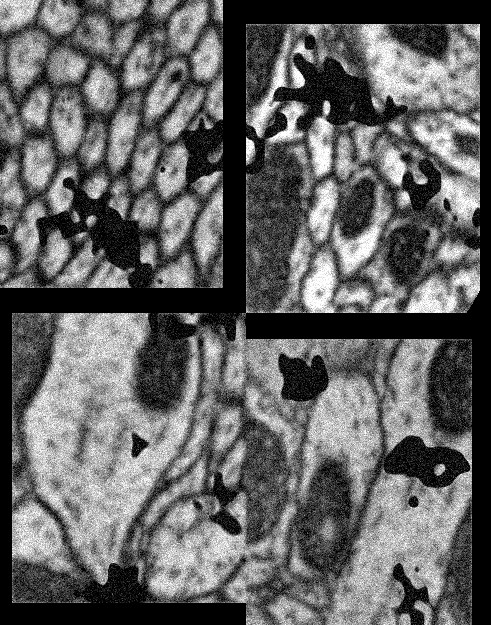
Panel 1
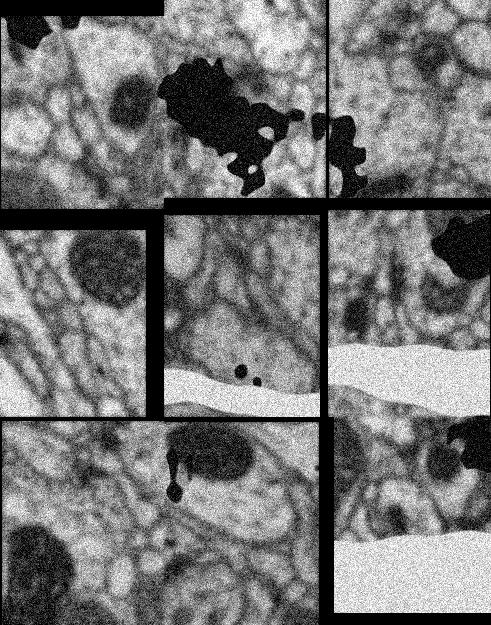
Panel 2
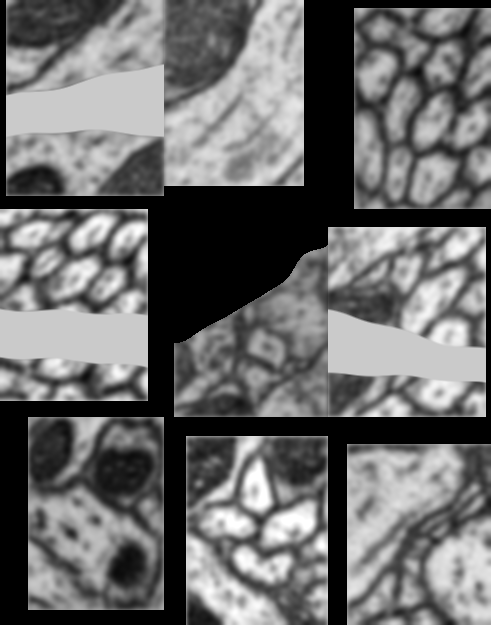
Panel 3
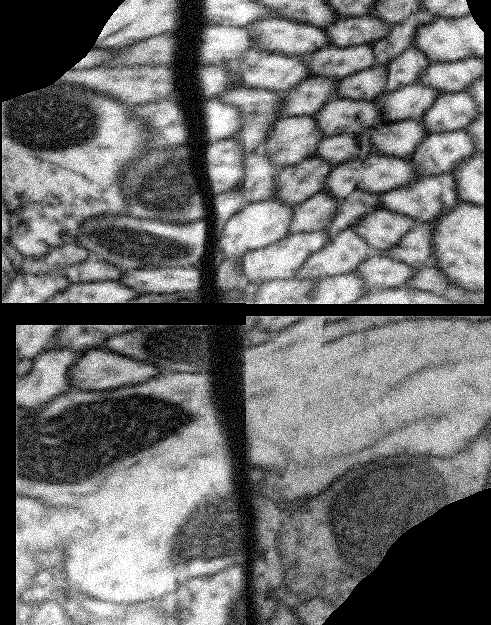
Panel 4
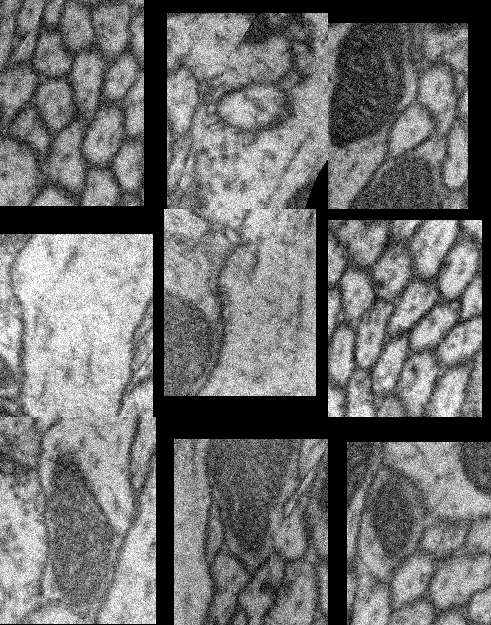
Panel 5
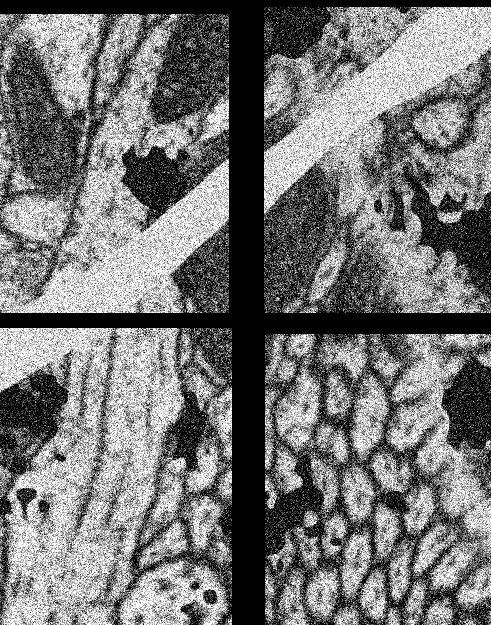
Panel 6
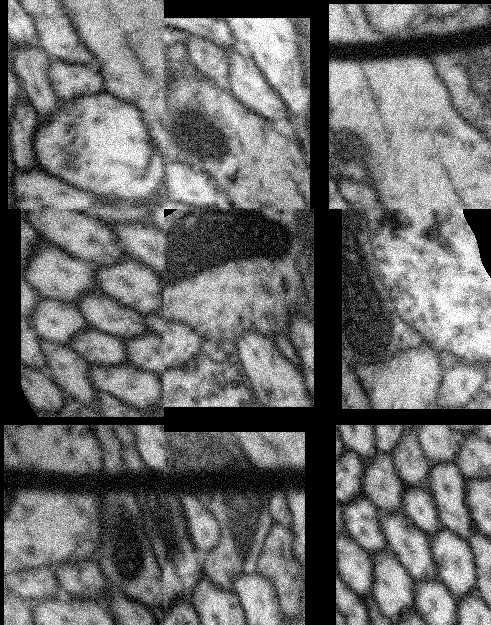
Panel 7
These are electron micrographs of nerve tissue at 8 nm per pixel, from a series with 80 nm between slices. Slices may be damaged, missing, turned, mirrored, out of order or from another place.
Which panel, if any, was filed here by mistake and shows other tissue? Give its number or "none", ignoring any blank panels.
2

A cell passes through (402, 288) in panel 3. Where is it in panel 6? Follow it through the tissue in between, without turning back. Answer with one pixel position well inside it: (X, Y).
(199, 388)

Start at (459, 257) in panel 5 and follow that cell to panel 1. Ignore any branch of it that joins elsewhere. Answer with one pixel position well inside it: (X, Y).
(207, 60)

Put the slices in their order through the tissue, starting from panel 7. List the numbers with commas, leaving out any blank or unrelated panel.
7, 6, 5, 4, 3, 1

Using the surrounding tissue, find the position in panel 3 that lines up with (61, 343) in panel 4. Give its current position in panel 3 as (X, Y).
(269, 529)

